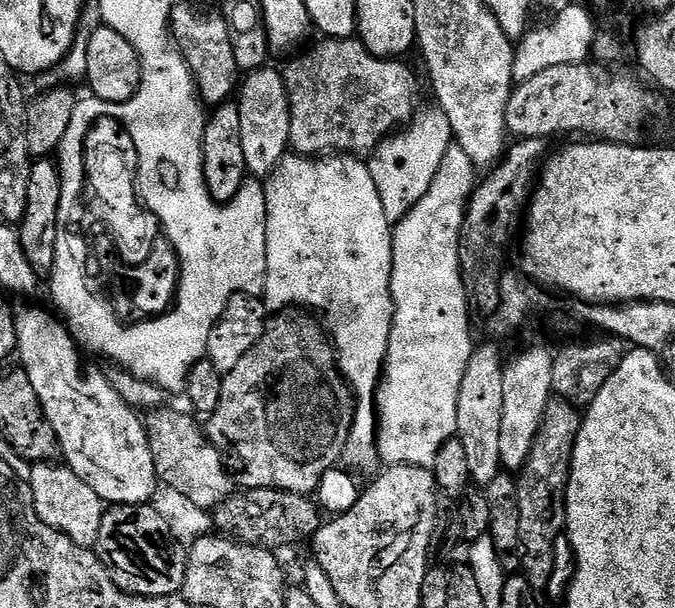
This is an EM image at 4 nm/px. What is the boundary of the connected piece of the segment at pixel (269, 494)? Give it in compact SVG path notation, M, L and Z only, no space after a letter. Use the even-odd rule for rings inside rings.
M277 488L234 492L213 511L212 516L219 533L240 543L258 545L275 552L298 540L307 541L320 529L322 523L322 509L311 495L302 496L297 492Z

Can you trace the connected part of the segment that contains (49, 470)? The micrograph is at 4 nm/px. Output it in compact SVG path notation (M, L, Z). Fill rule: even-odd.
M60 462L32 464L28 485L34 498L34 510L46 526L66 534L66 538L78 542L78 546L95 549L106 505L90 486L86 486L86 482L82 482L82 478L78 478L78 474L74 474L74 470Z

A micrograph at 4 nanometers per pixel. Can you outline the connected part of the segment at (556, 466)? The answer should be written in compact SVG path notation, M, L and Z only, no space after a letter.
M559 398L549 400L542 426L538 426L538 434L534 438L534 446L530 446L530 458L526 458L518 473L516 489L518 510L522 514L522 519L518 521L522 575L530 582L530 586L537 590L543 590L547 586L548 579L556 568L555 540L559 536L561 539L566 528L564 503L581 419L582 412L577 405Z

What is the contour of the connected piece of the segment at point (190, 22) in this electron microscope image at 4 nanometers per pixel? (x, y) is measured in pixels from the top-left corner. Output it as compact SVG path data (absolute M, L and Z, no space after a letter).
M177 3L170 17L170 27L179 52L184 55L188 69L196 77L198 95L205 105L229 103L242 80L238 62L234 62L234 46L230 42L228 23L216 12L199 12L188 4Z

